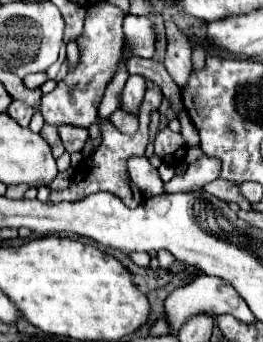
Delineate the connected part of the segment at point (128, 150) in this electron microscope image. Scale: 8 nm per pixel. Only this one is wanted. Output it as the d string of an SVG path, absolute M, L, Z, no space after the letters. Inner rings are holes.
M147 89L145 93L140 111L138 114L139 128L135 135L123 135L119 129L113 127L113 123L107 119L107 125L105 125L105 137L103 137L103 155L97 155L97 163L87 163L85 167L77 169L73 173L73 185L69 185L65 191L51 191L51 201L77 201L81 197L87 197L89 193L95 193L95 191L109 191L113 195L117 195L125 205L129 207L137 207L143 199L141 197L135 197L133 193L133 187L131 187L131 181L129 181L129 173L127 173L127 161L129 157L141 157L145 155L145 149L147 149L147 143L149 143L149 135L147 135L147 127L149 127L149 113L153 109L159 109L163 97L161 97L161 91L157 89Z

